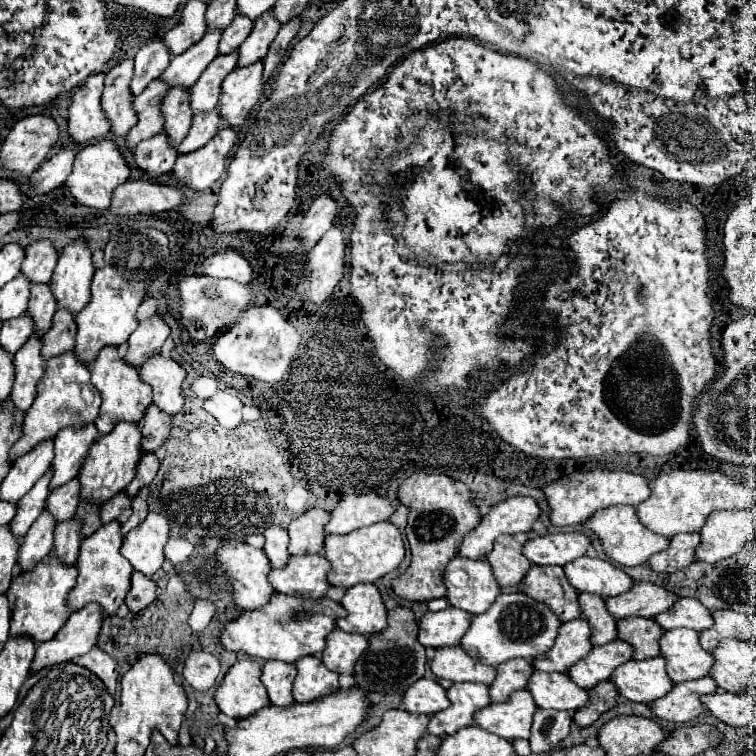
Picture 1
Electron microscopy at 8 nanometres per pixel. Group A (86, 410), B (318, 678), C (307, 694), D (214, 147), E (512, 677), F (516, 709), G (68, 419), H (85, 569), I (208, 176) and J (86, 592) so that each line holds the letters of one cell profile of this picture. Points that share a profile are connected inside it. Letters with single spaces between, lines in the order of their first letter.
A G
B C
D I
E
F
H J

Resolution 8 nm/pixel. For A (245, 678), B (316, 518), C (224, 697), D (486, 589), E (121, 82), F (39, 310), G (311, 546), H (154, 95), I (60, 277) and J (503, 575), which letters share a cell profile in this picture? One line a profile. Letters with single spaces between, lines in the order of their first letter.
A C
B G
D
E
F
H
I
J

